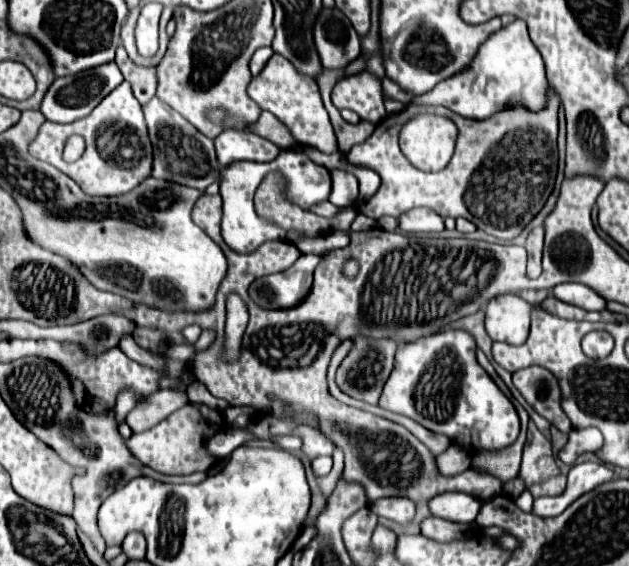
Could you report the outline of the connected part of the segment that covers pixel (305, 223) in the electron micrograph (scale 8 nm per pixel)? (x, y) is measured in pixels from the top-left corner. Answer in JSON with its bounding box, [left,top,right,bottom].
[255,172,331,238]

